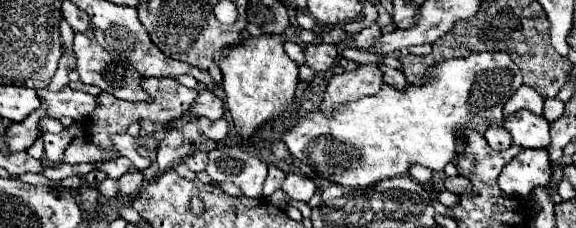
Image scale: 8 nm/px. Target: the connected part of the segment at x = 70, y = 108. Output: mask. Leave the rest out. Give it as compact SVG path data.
M69 86L59 92L51 92L45 88L45 90L37 90L37 94L45 100L47 116L51 118L71 116L73 120L85 120L89 118L89 114L93 114L93 110L99 104L97 96L71 90Z

